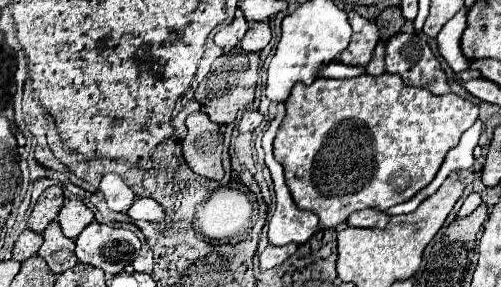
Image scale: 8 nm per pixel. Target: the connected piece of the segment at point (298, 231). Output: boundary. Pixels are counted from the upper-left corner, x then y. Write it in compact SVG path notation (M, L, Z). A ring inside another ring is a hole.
M277 104L277 118L269 124L267 132L263 134L263 150L265 150L265 164L267 168L271 170L271 178L273 178L273 184L275 184L275 212L269 220L269 242L273 246L285 246L289 242L295 242L295 244L305 244L311 236L313 236L313 230L317 230L317 216L307 212L307 210L301 210L295 206L291 194L289 194L289 188L285 184L285 178L283 178L283 166L273 158L273 138L275 138L275 132L281 124L285 116L285 106L283 104Z

